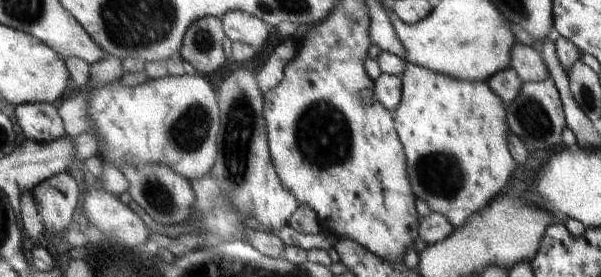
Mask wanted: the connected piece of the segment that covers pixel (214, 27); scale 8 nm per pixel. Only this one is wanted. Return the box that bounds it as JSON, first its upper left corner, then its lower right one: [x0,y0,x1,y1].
[178,16,229,77]

